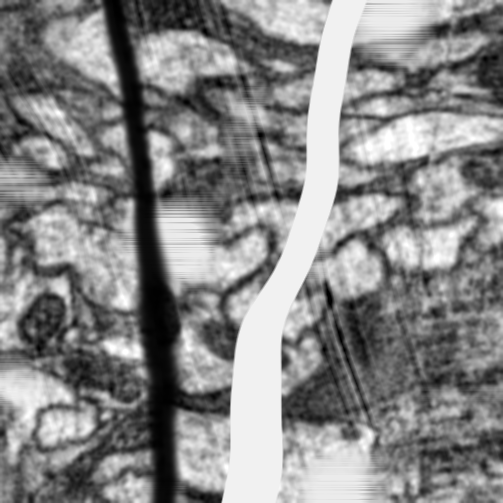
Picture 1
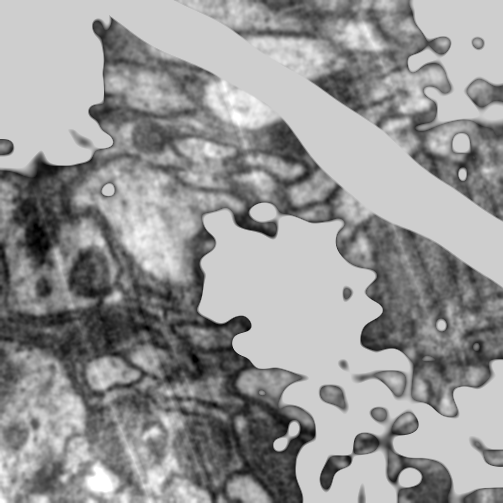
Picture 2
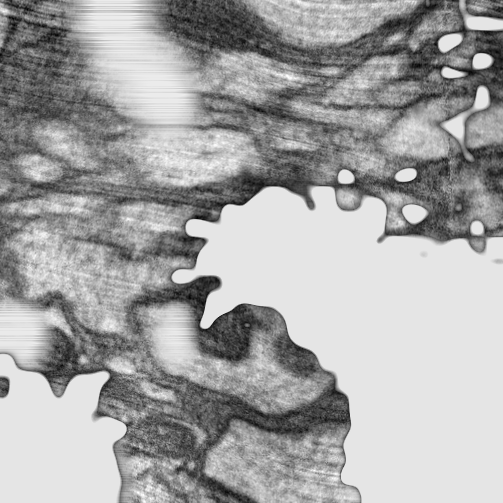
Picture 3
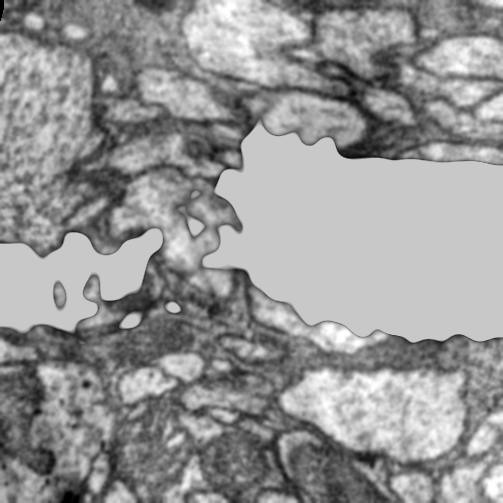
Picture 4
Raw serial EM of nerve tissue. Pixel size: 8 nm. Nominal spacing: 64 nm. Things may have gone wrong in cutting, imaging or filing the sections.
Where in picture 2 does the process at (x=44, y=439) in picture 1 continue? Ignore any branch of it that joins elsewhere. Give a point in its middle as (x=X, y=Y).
(x=103, y=373)

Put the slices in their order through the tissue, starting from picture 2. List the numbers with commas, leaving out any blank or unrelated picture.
2, 4, 3, 1

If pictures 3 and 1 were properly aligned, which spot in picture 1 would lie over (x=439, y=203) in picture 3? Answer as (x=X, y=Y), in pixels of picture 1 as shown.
(x=412, y=194)

